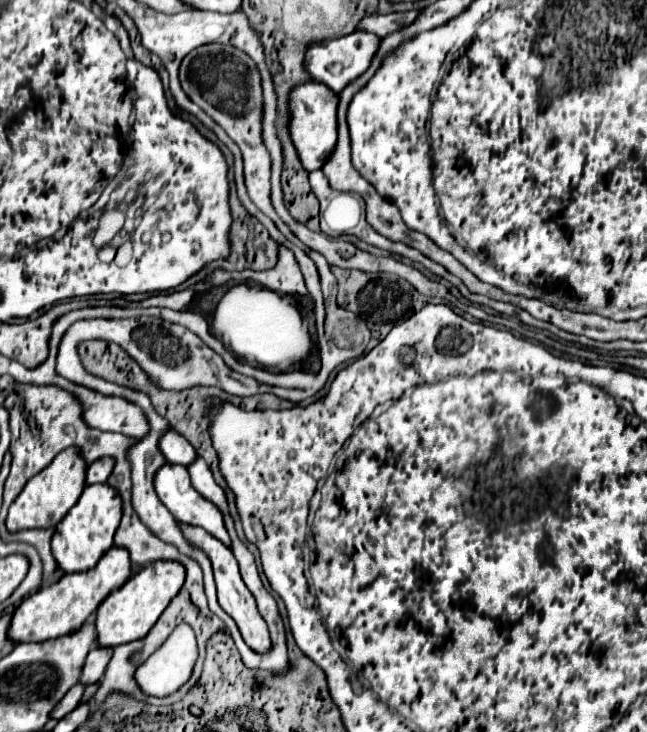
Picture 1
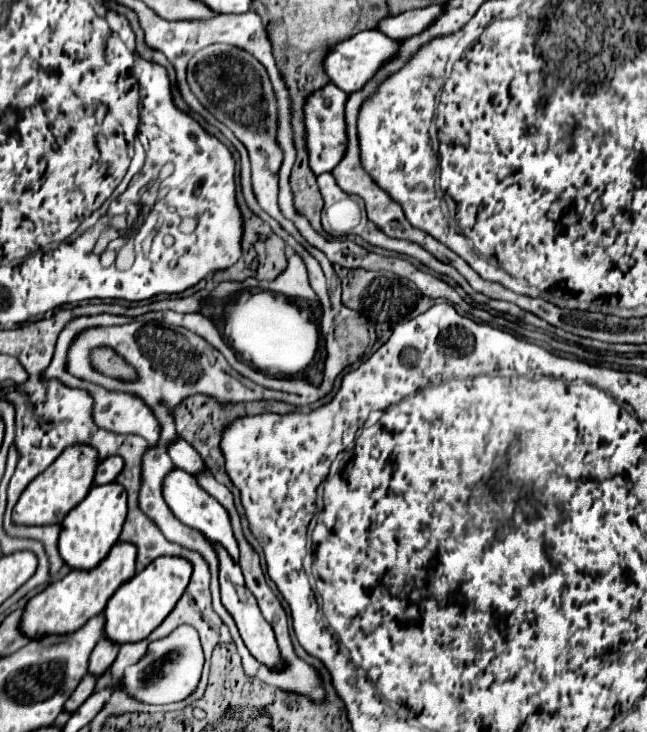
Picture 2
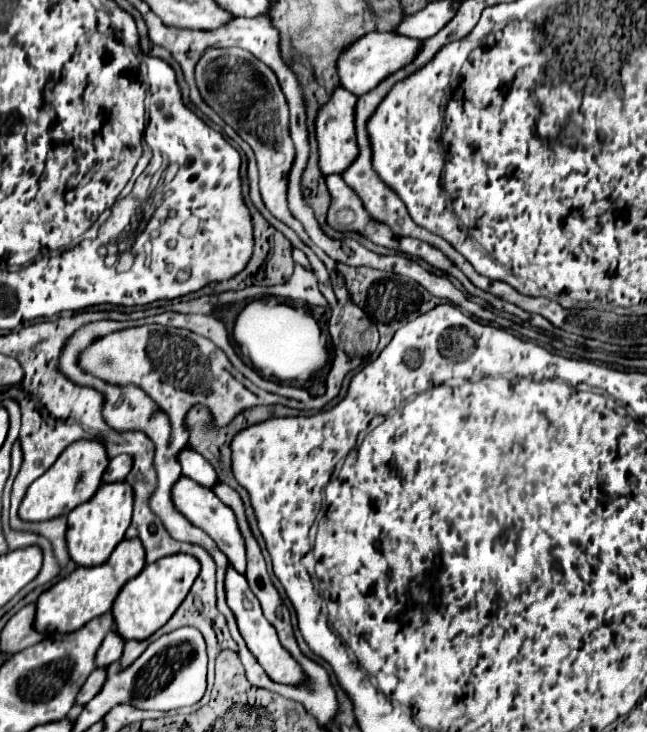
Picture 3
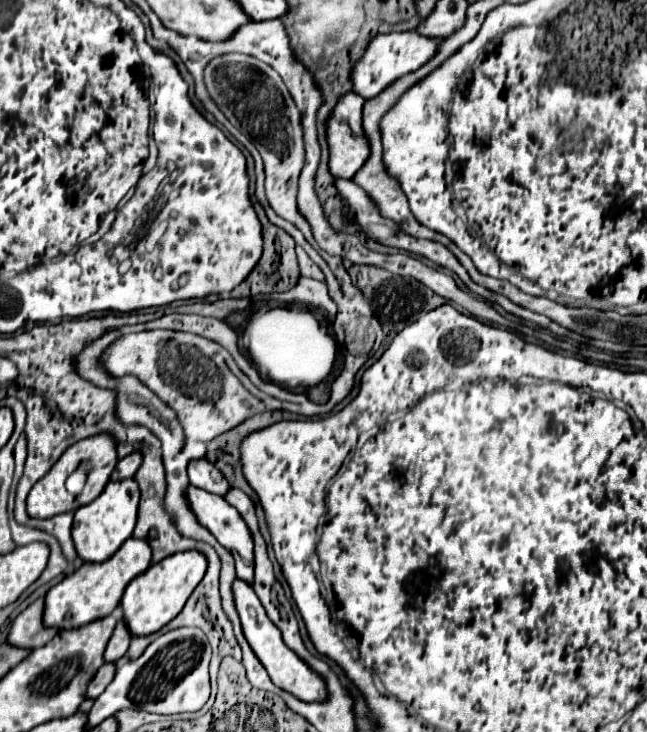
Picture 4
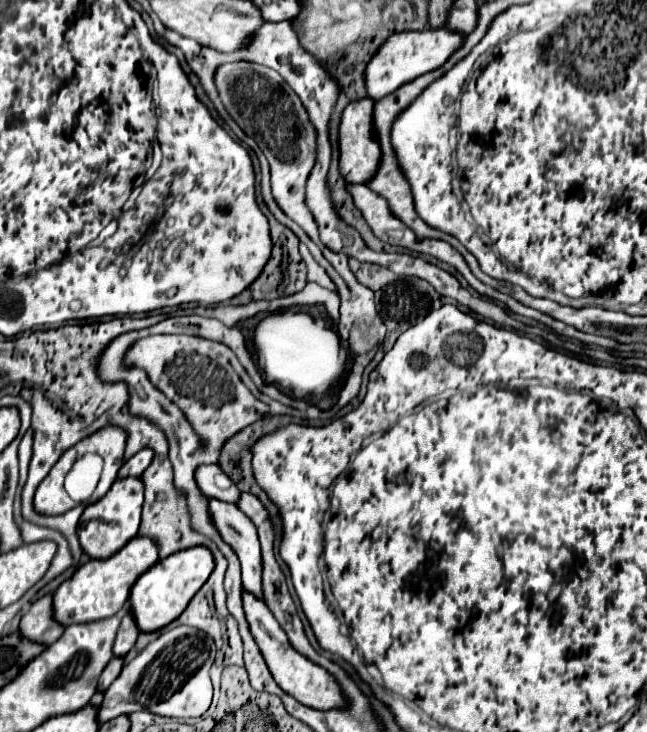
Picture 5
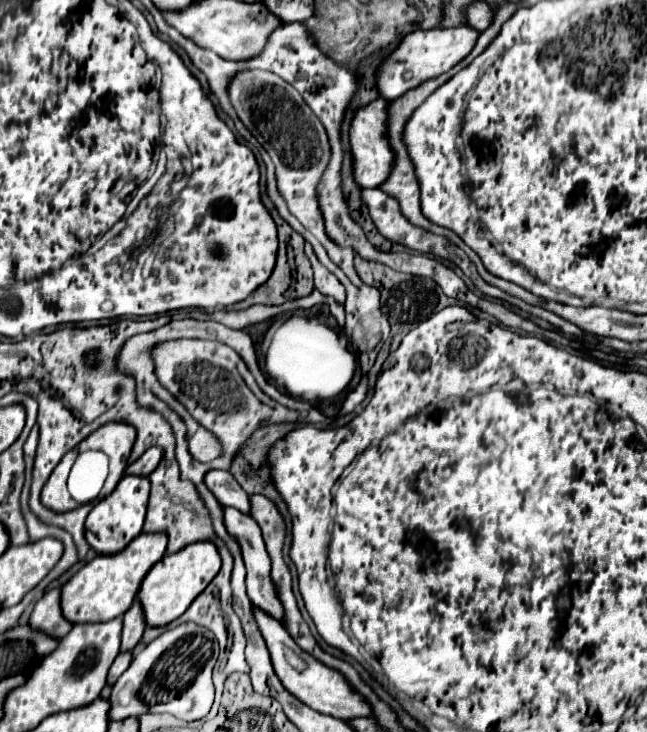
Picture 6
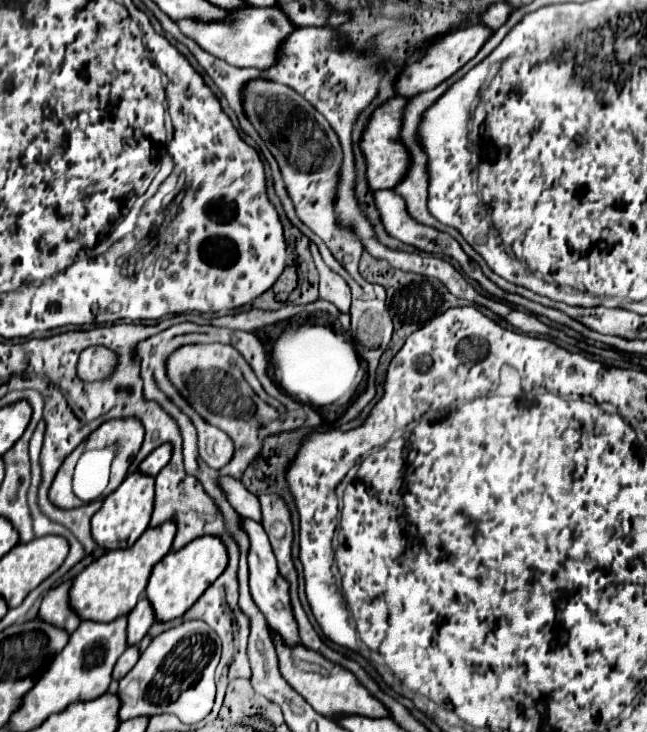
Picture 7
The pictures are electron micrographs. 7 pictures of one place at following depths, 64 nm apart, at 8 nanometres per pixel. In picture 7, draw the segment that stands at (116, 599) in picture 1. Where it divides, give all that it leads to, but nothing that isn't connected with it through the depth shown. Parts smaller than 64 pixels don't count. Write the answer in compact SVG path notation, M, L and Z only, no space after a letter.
M200 536L180 550L170 552L156 564L146 586L146 596L154 608L156 620L180 618L204 592L206 588L224 572L228 566L228 552L218 536Z

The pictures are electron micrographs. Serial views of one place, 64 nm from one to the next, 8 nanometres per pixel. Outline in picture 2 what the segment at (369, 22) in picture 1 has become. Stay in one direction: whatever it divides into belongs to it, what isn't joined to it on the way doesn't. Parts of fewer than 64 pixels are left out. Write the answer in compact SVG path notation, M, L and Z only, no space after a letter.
M430 4L426 8L420 10L410 10L392 18L386 18L380 22L378 30L384 32L386 36L392 38L412 38L416 34L422 34L422 30L432 24L432 20L436 20L436 16L440 14L440 4Z

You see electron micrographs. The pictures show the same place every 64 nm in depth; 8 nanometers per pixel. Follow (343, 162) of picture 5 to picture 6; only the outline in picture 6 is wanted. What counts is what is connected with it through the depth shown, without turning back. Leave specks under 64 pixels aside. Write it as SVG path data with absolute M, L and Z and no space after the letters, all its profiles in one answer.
M378 98L374 102L370 102L366 108L360 108L354 114L352 126L350 126L350 142L352 142L352 152L354 152L354 174L356 174L356 182L362 188L378 188L382 184L384 178L388 178L388 172L392 172L392 146L388 144L388 136L384 136L384 132L388 132L388 106L390 100Z

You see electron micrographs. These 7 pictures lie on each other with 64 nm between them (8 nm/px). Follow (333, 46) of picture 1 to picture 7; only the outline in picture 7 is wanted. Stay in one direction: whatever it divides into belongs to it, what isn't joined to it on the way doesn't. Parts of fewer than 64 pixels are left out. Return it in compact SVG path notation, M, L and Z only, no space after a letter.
M472 24L472 26L466 26L466 28L440 36L438 40L434 40L434 44L426 50L426 54L418 62L406 66L406 70L402 72L402 76L398 80L398 94L416 96L420 92L440 86L444 80L448 80L452 74L456 74L464 64L468 64L478 54L478 50L486 44L486 40L488 40L488 36L492 36L492 32L494 30L484 24Z

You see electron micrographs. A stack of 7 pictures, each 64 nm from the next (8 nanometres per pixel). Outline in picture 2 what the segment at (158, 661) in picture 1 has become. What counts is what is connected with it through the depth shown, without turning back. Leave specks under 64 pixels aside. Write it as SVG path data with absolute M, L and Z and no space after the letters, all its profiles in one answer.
M178 626L172 634L166 638L160 638L148 646L146 656L128 666L122 680L118 682L118 688L124 690L130 698L136 698L138 702L144 704L154 704L154 706L164 706L164 704L174 704L182 702L188 696L192 696L198 688L200 676L204 668L204 652L200 644L200 636L192 626Z

